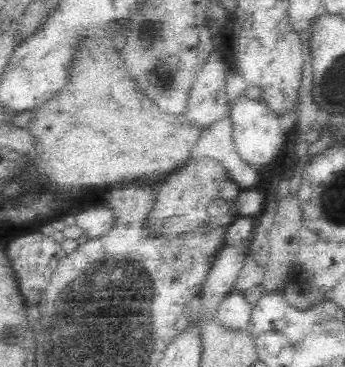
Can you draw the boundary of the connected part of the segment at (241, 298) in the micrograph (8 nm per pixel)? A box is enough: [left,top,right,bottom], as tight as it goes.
[216,290,252,331]

